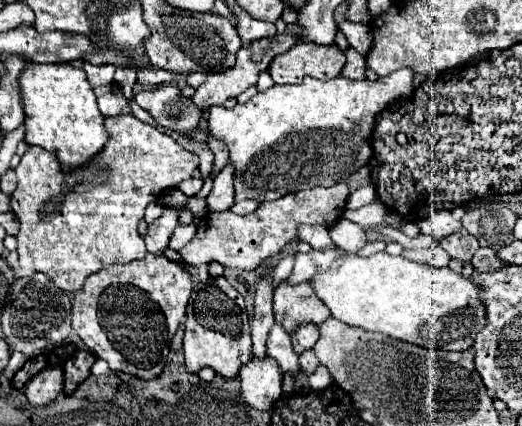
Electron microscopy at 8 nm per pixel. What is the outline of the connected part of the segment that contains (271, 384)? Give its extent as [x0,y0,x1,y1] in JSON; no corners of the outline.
[240,358,282,410]

